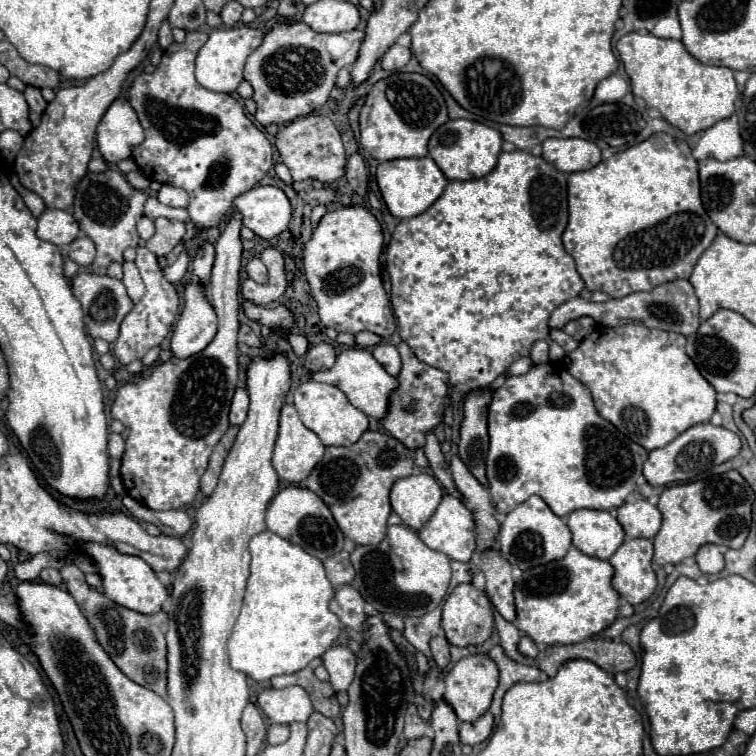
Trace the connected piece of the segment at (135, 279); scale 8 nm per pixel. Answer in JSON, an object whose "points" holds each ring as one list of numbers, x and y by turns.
{"points":[[124,261,124,277,122,277,122,283,126,285,128,289,128,295,134,303,138,303,146,291,144,283,142,283,142,277,138,273,138,267,132,263,132,261]]}

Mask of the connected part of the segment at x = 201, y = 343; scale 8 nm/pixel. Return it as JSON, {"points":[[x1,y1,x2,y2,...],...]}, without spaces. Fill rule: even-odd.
{"points":[[186,283,184,309,174,325,170,349,174,357,186,359,200,353,216,335,216,313,202,283]]}

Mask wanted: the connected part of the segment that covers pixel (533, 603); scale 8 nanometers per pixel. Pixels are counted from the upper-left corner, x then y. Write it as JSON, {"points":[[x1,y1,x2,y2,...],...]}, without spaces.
{"points":[[570,547,564,559,522,571,514,587,514,601,516,601,516,613,518,613,516,627,522,629,528,637,532,637,538,645,540,643,546,643,546,645,578,643,590,635,604,631,608,625,614,623,614,619,618,617,618,607,620,607,618,605,620,595,612,587,612,577,614,577,614,567,608,561,590,557,578,551,576,547]]}

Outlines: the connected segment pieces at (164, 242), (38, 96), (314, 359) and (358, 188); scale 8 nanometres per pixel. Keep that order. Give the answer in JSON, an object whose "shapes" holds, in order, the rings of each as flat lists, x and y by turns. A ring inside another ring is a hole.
{"shapes":[[[160,217,154,221,156,223,156,233,146,241,146,247,154,255,168,255,184,237,184,223,180,221,170,221,166,217]],[[28,85,26,91,24,91,24,95,26,95,26,101,28,101,28,105,30,105,32,111,42,113,46,109,46,101,44,101,44,97,42,97,42,93,40,93,38,87,30,87]],[[320,343,320,345,314,345,314,347,308,349,304,367,306,367,310,373,316,373,316,371,330,369,330,367,334,365,334,361,336,361,336,353,334,353,332,345]],[[354,153,350,159,348,159,348,165,346,165,346,179,350,183,350,187,358,193,358,195,366,195,366,187,368,187,368,175,366,175,366,165,364,165,364,159,360,153]]]}

